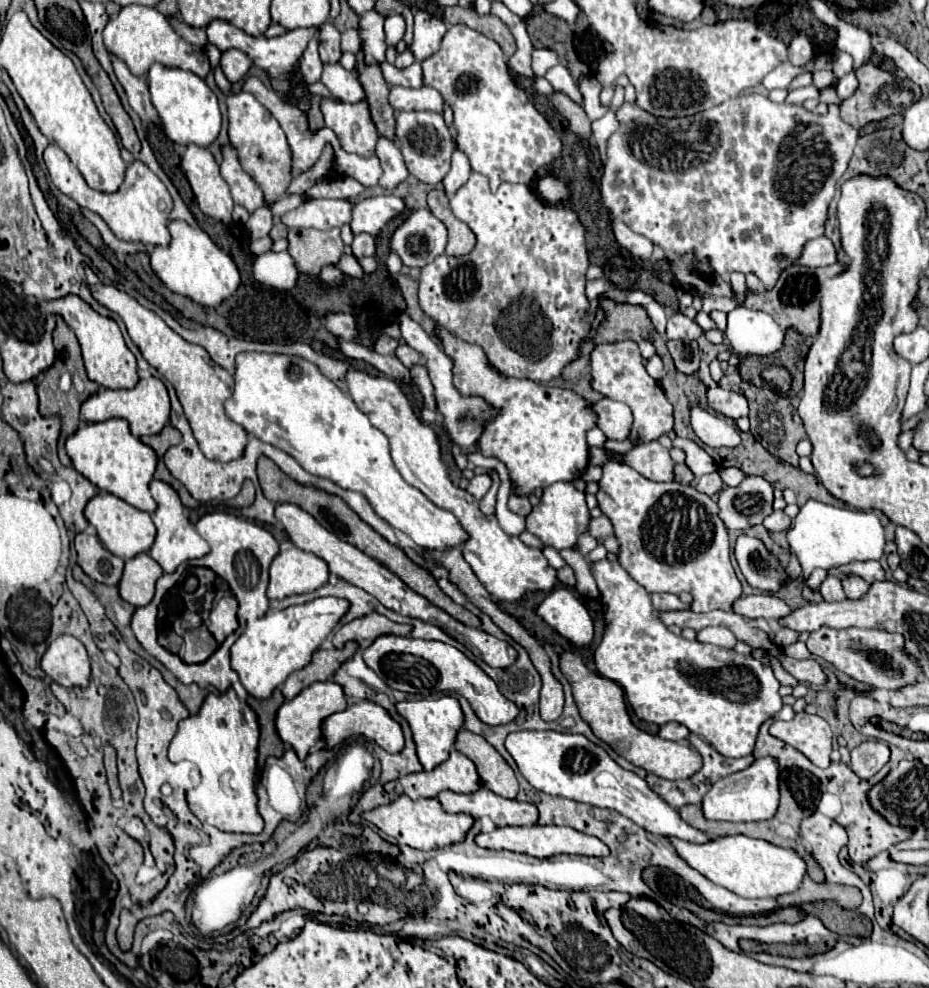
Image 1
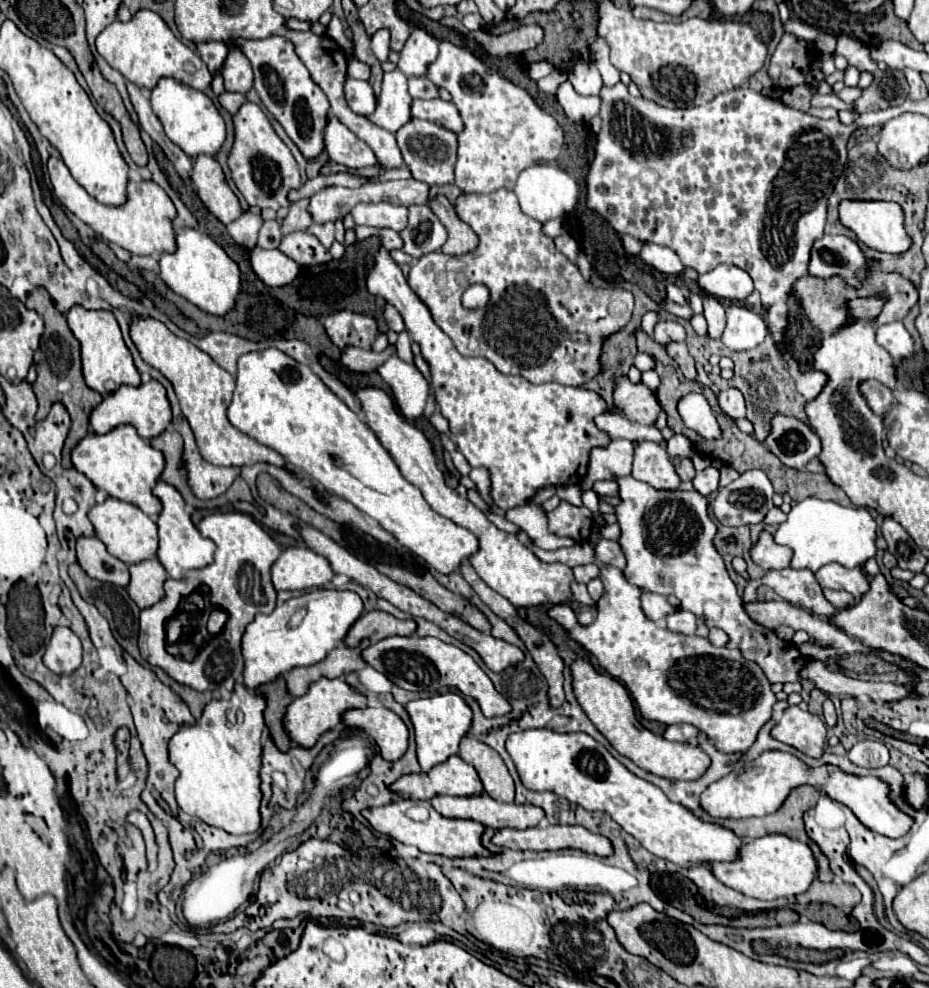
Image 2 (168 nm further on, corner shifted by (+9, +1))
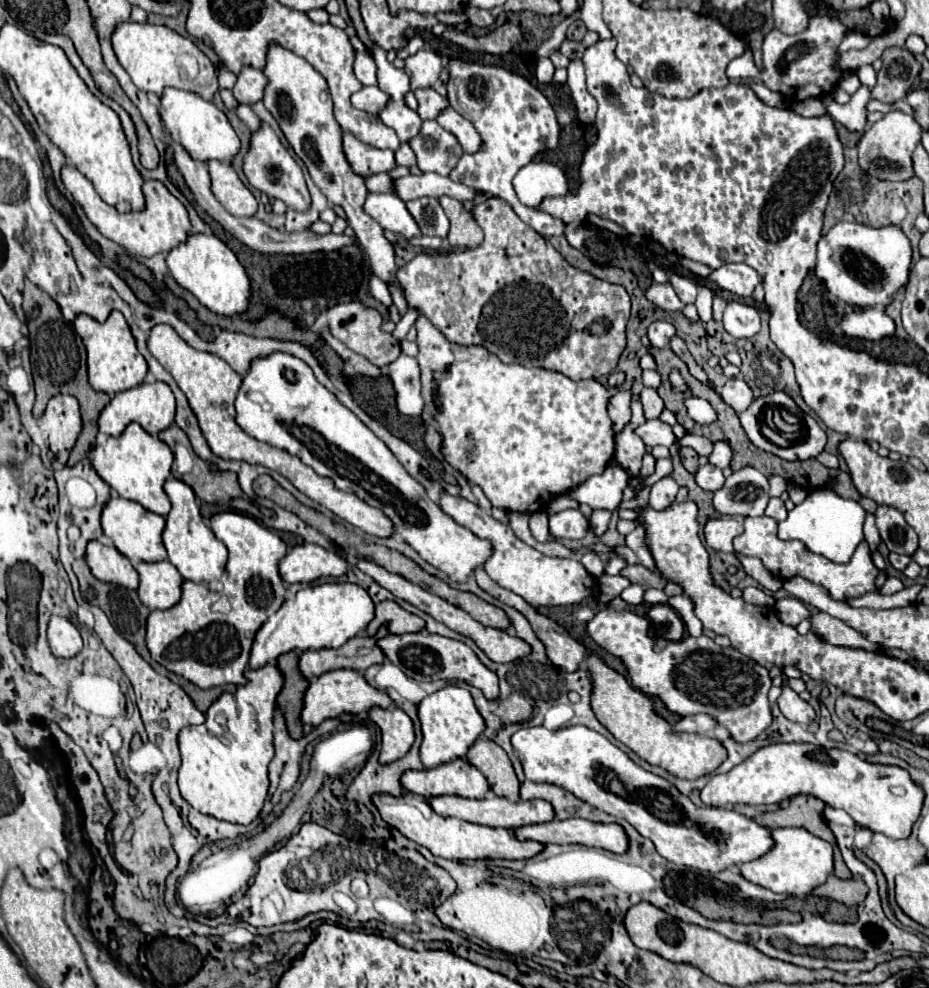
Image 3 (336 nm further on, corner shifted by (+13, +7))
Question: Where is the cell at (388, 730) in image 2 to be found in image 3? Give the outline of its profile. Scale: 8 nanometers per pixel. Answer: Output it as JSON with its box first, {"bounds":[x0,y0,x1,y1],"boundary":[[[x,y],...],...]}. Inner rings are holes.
{"bounds":[368,707,414,763],"boundary":[[[372,707],[368,711],[368,719],[382,731],[380,763],[392,763],[410,751],[414,743],[414,725],[400,707]]]}

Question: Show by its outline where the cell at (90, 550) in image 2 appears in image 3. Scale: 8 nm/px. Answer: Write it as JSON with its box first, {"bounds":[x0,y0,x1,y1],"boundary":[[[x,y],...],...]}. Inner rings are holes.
{"bounds":[86,539,138,589],"boundary":[[[92,539],[86,545],[86,561],[98,579],[116,583],[116,585],[122,585],[128,589],[138,587],[136,569],[124,555],[114,551],[114,547]]]}

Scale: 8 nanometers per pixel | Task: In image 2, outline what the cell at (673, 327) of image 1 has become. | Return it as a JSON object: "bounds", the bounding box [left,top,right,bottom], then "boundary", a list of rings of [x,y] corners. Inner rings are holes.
{"bounds":[654,321,684,345],"boundary":[[[658,321],[654,327],[654,341],[658,341],[660,345],[684,341],[684,327],[678,321]]]}

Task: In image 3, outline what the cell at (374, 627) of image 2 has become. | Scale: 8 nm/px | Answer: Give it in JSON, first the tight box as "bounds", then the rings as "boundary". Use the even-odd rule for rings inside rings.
{"bounds":[366,601,424,637],"boundary":[[[382,601],[376,605],[374,619],[368,623],[366,635],[372,637],[380,625],[386,625],[390,633],[398,633],[398,635],[416,633],[416,631],[424,629],[424,621],[420,617],[404,611],[394,601]]]}

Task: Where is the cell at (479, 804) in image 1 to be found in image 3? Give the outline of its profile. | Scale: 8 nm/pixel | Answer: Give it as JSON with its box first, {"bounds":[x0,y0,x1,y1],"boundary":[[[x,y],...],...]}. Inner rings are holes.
{"bounds":[428,793,554,829],"boundary":[[[492,793],[486,795],[484,799],[464,799],[464,797],[456,797],[456,795],[440,795],[440,797],[430,797],[428,803],[432,805],[432,809],[438,815],[456,817],[456,819],[464,819],[464,821],[480,823],[480,825],[488,825],[488,827],[504,827],[504,829],[514,829],[514,827],[530,825],[530,823],[544,823],[554,817],[552,805],[542,799],[512,803],[506,797],[496,797]]]}

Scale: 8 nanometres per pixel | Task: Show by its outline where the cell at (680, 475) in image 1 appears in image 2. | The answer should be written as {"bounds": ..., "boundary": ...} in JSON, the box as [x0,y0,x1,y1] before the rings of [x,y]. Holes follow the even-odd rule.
{"bounds":[672,457,696,481],"boundary":[[[676,457],[672,459],[674,461],[674,467],[676,467],[676,473],[680,475],[682,481],[692,481],[696,471],[694,471],[694,465],[692,465],[692,459],[688,457]]]}

